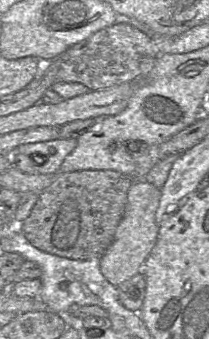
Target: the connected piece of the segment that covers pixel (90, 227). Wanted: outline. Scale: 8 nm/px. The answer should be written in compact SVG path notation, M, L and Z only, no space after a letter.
M83 170L68 173L58 173L57 178L48 186L41 194L32 208L29 216L22 224L18 224L19 229L22 231L26 239L37 249L48 254L65 257L72 260L89 260L93 258L100 258L107 248L111 245L114 239L116 229L123 218L125 207L127 203L128 191L133 184L133 179L129 176L123 175L114 170Z

